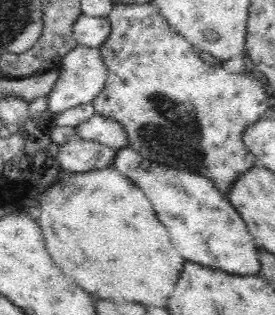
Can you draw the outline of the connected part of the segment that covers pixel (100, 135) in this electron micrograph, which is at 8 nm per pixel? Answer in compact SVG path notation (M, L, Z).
M99 114L91 116L86 122L75 127L75 134L77 138L94 141L116 151L129 143L126 131L119 122Z

